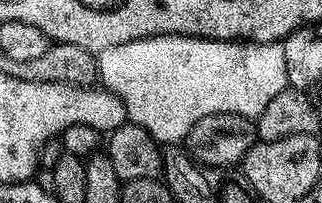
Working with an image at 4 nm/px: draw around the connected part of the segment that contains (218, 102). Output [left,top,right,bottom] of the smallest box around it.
[97,36,288,145]

